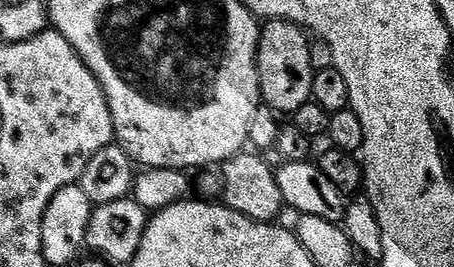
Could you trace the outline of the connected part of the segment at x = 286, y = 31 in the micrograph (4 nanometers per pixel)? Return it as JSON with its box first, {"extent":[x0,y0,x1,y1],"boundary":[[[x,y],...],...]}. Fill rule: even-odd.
{"extent":[259,21,315,113],"boundary":[[[282,21],[268,22],[262,28],[259,37],[259,94],[266,106],[272,107],[277,113],[284,113],[283,111],[293,113],[301,109],[301,105],[312,102],[315,73],[311,60],[311,43],[308,32],[304,28],[298,27],[295,23]]]}

